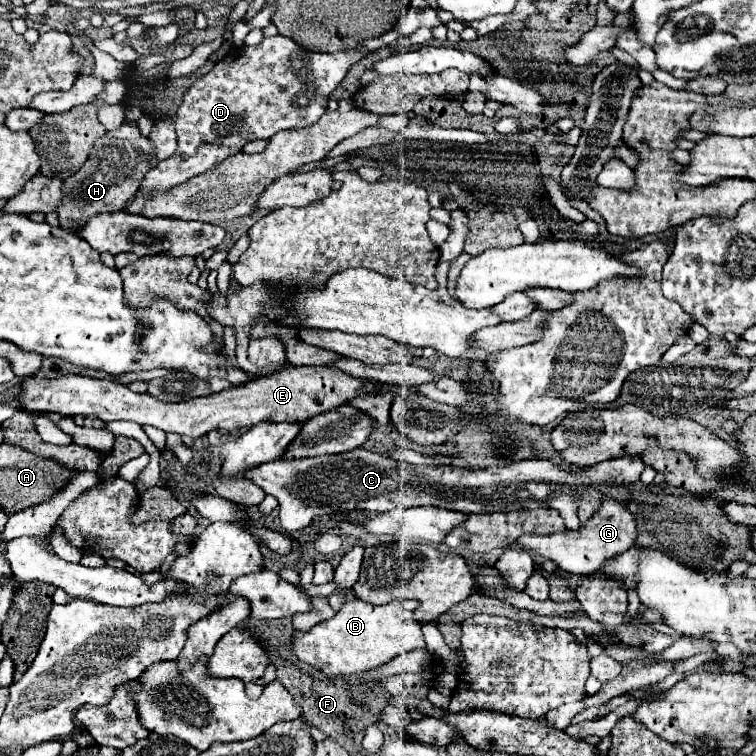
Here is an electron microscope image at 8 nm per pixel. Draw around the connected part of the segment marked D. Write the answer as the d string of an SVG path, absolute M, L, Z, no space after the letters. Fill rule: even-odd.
M283 35L263 37L259 45L233 49L183 95L175 115L177 151L147 171L141 189L165 193L239 153L249 141L265 141L285 129L311 127L325 113L331 91L365 53L361 45L339 53L313 53Z

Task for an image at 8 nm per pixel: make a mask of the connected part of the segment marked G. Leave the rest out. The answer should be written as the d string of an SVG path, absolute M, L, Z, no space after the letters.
M603 499L599 505L599 511L581 525L581 531L565 531L565 533L553 533L553 535L523 535L519 537L513 547L531 551L535 557L545 557L555 561L559 571L569 575L587 575L599 569L611 555L621 555L629 547L635 545L637 539L637 525L635 517L623 503L617 503L613 499Z

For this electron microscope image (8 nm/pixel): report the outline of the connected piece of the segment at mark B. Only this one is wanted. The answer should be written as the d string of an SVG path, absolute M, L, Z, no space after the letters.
M361 599L345 603L333 619L311 627L307 633L295 633L291 637L291 651L313 669L335 675L359 675L375 669L393 657L425 649L421 623L415 619L417 601L391 601L387 605L371 605Z

